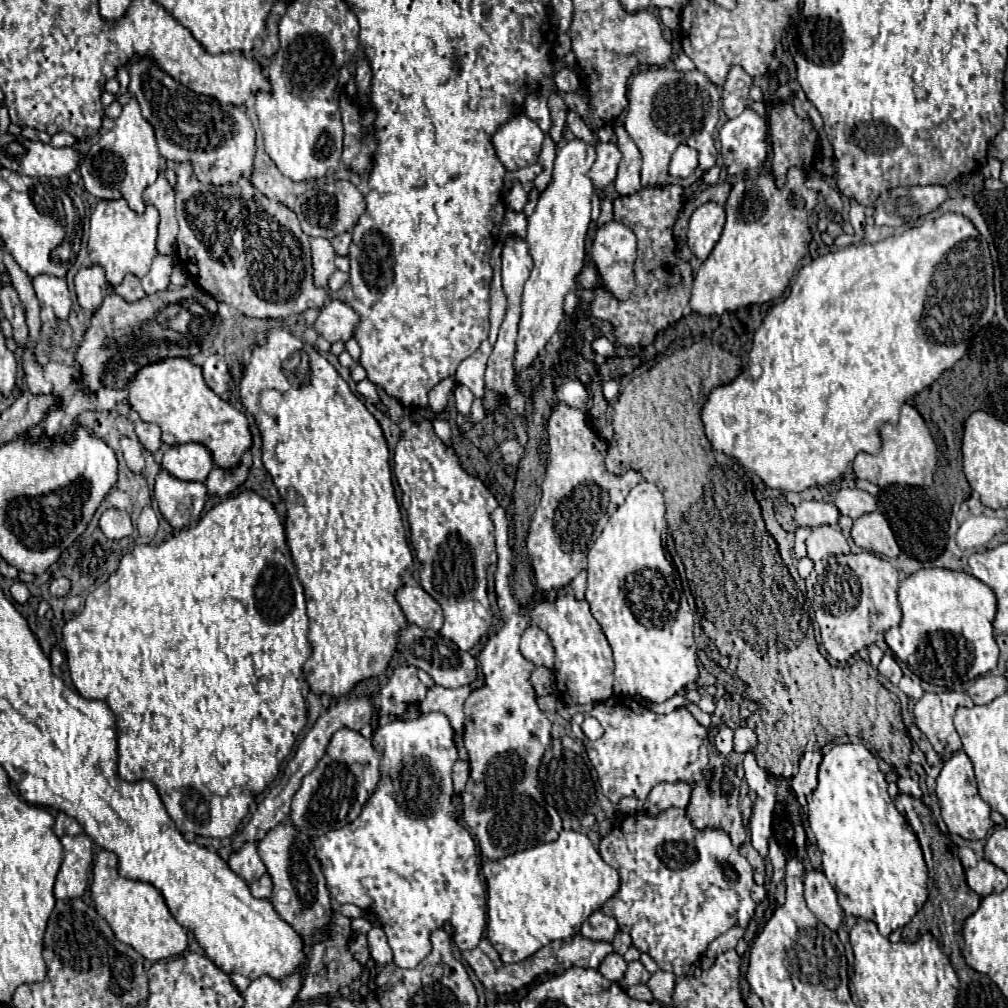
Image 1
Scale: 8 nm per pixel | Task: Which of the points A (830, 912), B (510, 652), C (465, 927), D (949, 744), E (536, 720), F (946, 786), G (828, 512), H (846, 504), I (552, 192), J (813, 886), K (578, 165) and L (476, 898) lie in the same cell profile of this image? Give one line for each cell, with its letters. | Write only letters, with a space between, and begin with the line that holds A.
A J
B E
C L
D
F
G
H
I K

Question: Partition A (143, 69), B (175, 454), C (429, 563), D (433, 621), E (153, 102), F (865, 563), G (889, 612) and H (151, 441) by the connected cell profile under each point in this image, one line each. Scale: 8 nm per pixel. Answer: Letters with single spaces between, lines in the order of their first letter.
A E
B
C
D
F G
H

